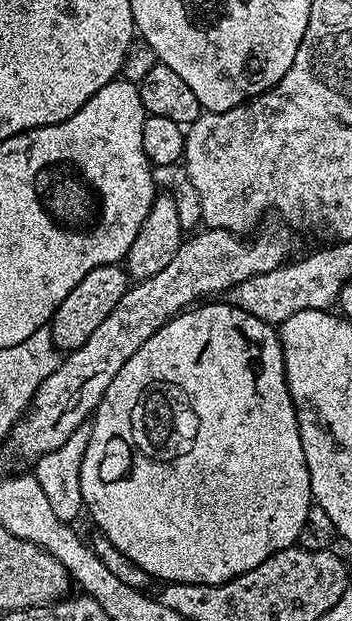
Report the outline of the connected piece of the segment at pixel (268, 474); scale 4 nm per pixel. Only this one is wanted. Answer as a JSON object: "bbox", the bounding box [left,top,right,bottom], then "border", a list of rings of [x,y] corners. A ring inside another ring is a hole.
{"bbox":[82,302,314,585],"border":[[[201,302],[199,305],[193,306],[191,309],[181,310],[180,314],[173,317],[169,323],[162,325],[162,329],[158,329],[158,333],[154,333],[154,337],[150,337],[150,341],[146,341],[146,345],[142,345],[142,349],[138,349],[138,353],[134,353],[134,357],[130,357],[130,361],[126,361],[126,365],[122,365],[122,369],[118,369],[114,381],[110,381],[110,389],[106,389],[102,401],[97,405],[90,420],[92,429],[90,445],[86,445],[86,453],[82,457],[82,497],[84,498],[86,515],[89,515],[96,522],[98,529],[96,531],[101,536],[107,538],[111,545],[114,545],[115,549],[125,554],[131,562],[144,569],[153,580],[158,581],[160,579],[159,581],[164,583],[205,583],[206,585],[218,585],[219,583],[230,581],[258,565],[262,565],[262,561],[266,561],[266,557],[270,557],[282,549],[293,546],[299,540],[304,528],[304,522],[308,516],[308,508],[313,506],[314,503],[312,486],[310,485],[310,473],[306,465],[306,457],[302,453],[302,437],[300,436],[300,426],[296,420],[296,407],[292,404],[292,398],[288,392],[288,382],[284,372],[284,358],[282,357],[282,345],[280,344],[277,328],[271,323],[262,321],[258,317],[254,317],[250,313],[232,306],[231,302],[203,303]]]}

